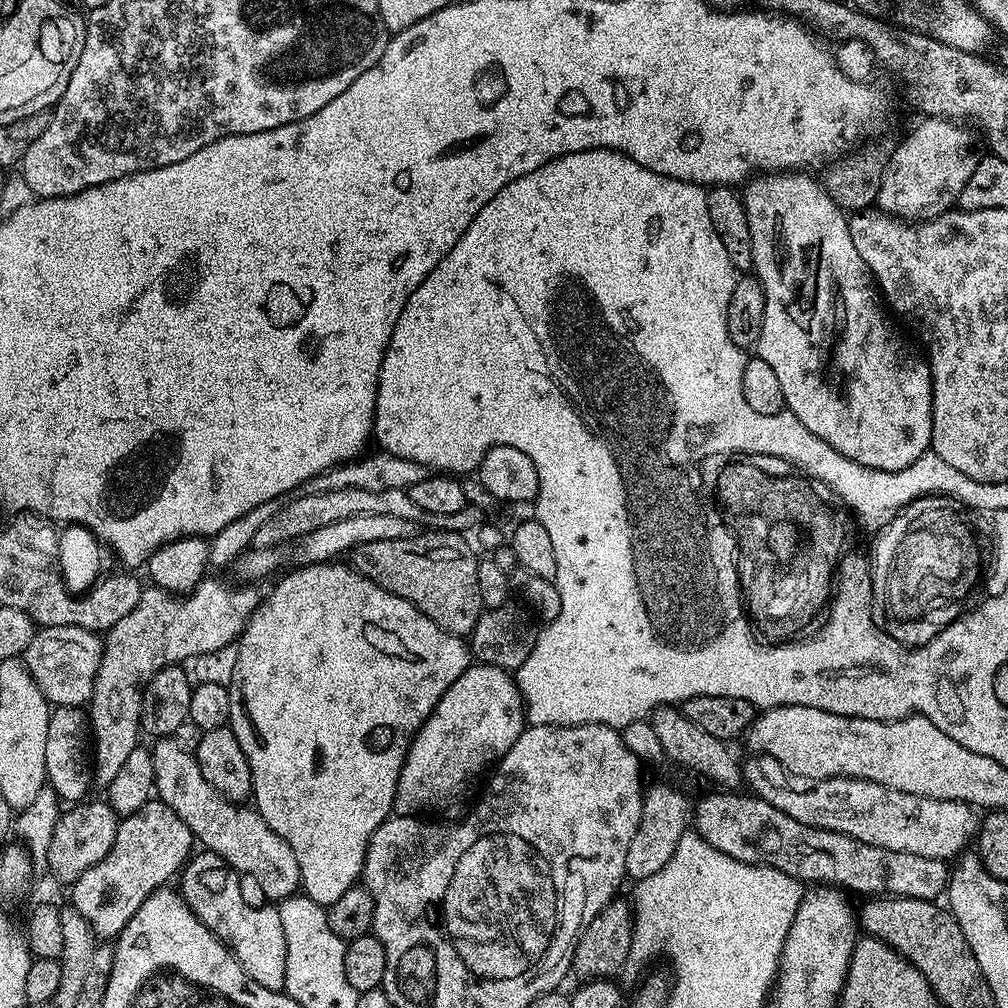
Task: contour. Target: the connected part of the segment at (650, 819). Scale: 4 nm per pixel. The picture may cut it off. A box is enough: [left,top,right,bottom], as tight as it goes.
[625,784,690,881]

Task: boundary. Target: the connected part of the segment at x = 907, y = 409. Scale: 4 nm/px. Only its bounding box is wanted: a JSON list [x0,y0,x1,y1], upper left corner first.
[742,170,932,472]

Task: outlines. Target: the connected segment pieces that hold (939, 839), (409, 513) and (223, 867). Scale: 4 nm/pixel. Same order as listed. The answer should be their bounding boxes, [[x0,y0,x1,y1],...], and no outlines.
[[742,754,977,862],[252,488,482,548],[178,850,286,992]]

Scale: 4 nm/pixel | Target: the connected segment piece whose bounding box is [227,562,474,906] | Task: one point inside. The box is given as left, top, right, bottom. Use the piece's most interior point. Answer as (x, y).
(334, 676)

